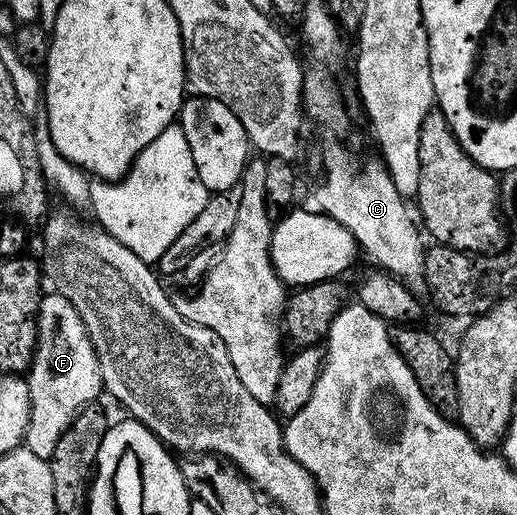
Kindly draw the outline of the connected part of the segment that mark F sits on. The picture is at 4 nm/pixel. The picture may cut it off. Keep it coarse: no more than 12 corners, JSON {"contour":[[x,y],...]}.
{"contour":[[66,295],[39,302],[25,447],[50,461],[104,391]]}

